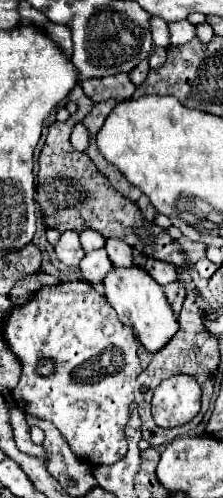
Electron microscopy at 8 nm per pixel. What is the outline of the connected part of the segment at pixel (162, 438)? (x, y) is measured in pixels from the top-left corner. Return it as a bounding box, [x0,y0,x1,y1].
[141,415,187,447]

